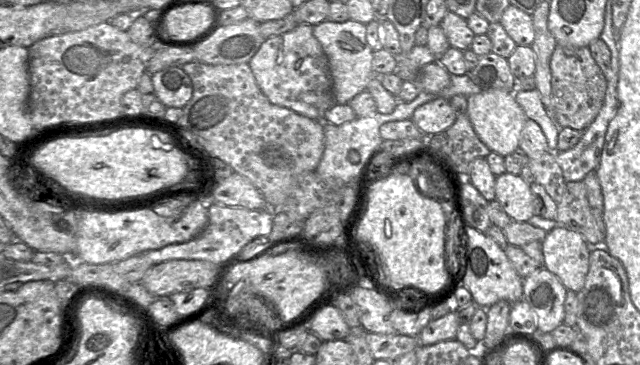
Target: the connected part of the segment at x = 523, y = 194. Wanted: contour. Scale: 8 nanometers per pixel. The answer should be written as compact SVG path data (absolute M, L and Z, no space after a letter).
M505 172L496 176L495 200L513 221L527 222L534 216L534 197L530 185L520 175Z

